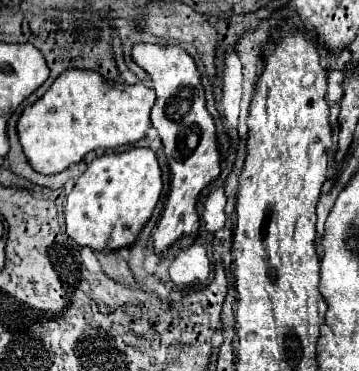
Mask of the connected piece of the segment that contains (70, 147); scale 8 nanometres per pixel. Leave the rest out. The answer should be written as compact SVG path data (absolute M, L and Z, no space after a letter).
M65 70L49 86L43 98L39 98L35 104L27 106L21 112L17 120L17 134L19 134L23 154L27 156L27 162L35 172L51 176L67 170L71 164L81 162L83 156L91 150L135 144L147 134L151 126L149 112L153 108L153 102L155 102L155 90L143 84L127 86L123 82L107 82L101 74L95 74L93 70Z

